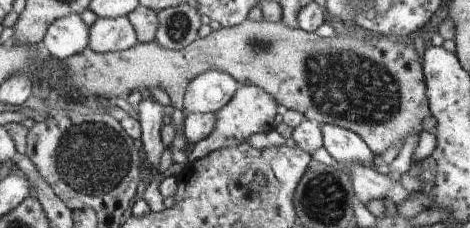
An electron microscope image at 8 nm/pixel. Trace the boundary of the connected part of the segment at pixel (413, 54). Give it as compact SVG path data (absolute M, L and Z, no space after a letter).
M246 19L244 23L240 23L238 26L222 28L220 31L213 31L208 37L204 37L204 39L198 38L188 48L180 51L170 51L170 49L166 49L166 47L162 47L162 45L158 45L158 43L154 42L139 43L138 46L132 47L131 49L109 54L98 54L97 52L91 51L89 47L86 47L86 49L80 51L78 55L74 55L74 57L64 60L64 67L66 67L66 71L64 71L64 73L66 73L66 83L68 83L68 87L70 87L72 97L68 98L68 93L60 94L59 92L56 92L56 94L68 102L70 100L85 101L96 100L98 98L105 98L106 100L113 102L116 98L126 98L132 91L142 91L147 89L146 87L154 87L154 89L161 89L164 93L168 94L168 97L172 100L172 108L170 110L177 109L178 111L183 111L185 109L185 92L188 90L189 84L193 82L194 77L198 77L198 75L201 75L206 71L217 70L228 73L228 75L232 76L234 80L237 80L241 86L256 85L257 87L264 89L269 95L273 96L273 99L276 100L277 103L280 103L280 105L283 106L284 110L298 111L298 113L300 113L306 120L316 121L320 125L338 125L338 127L344 127L344 129L356 133L356 135L364 139L364 142L378 159L378 157L387 149L403 145L409 135L420 135L422 131L424 132L422 125L423 120L426 117L431 116L428 97L426 97L425 78L423 75L422 64L418 61L419 55L411 38L394 38L393 36L381 36L376 34L373 39L367 40L366 37L357 38L354 36L355 35L352 37L351 35L338 34L332 38L324 38L318 36L315 32L306 32L300 28L292 29L292 27L286 25L286 23L273 23L265 20L257 23L256 21Z

